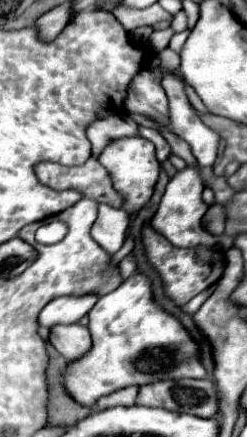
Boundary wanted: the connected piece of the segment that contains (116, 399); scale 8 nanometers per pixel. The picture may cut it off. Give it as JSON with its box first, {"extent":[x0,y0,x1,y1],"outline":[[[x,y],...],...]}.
{"extent":[96,386,138,410],"outline":[[[136,386],[118,390],[118,392],[110,394],[110,396],[100,398],[98,404],[96,404],[96,408],[98,408],[98,410],[106,410],[106,408],[112,408],[112,406],[134,406],[136,394],[138,394],[138,388],[136,388]]]}

